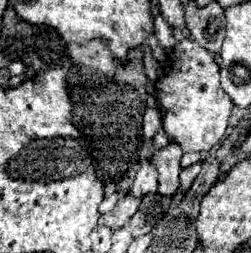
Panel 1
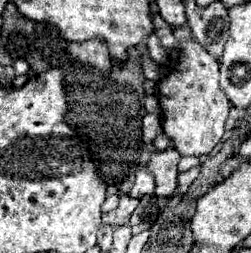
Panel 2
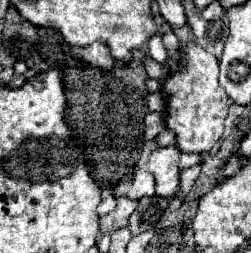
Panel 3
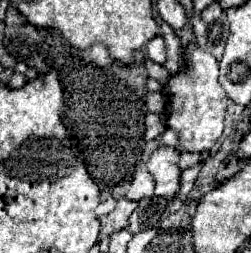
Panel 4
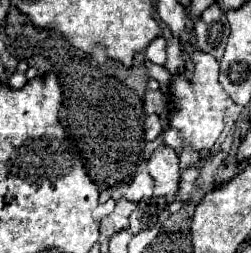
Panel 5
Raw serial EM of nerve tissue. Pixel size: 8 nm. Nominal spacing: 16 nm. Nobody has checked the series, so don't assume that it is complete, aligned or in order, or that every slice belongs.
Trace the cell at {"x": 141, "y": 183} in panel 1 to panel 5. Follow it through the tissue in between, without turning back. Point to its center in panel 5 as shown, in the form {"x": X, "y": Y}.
{"x": 143, "y": 185}

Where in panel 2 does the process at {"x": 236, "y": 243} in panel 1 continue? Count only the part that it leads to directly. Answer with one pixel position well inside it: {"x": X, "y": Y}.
{"x": 225, "y": 215}

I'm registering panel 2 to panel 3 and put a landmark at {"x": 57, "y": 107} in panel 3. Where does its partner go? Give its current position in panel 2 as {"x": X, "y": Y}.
{"x": 56, "y": 108}

